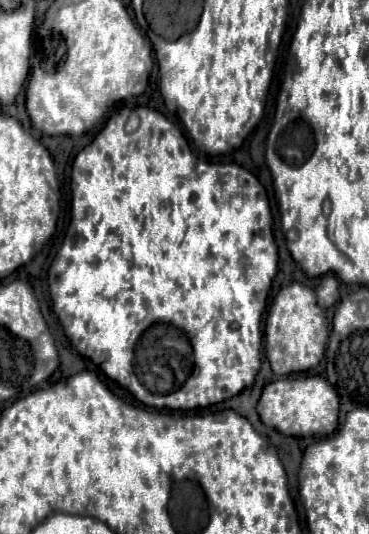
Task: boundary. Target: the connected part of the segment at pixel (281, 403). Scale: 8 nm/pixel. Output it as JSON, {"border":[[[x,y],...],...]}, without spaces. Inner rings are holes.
{"border":[[[299,376],[271,382],[263,388],[257,412],[265,426],[287,436],[329,436],[339,424],[339,396],[335,388],[321,376]]]}

